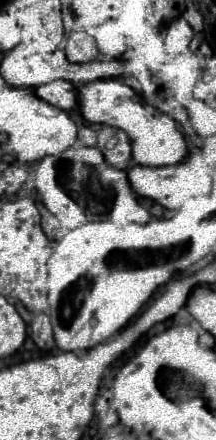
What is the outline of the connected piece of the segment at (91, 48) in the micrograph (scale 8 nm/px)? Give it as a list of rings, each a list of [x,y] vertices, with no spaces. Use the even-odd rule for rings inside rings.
[[[69,33],[65,39],[65,55],[67,55],[67,61],[85,63],[89,59],[97,59],[99,49],[93,37],[89,37],[87,33]]]

